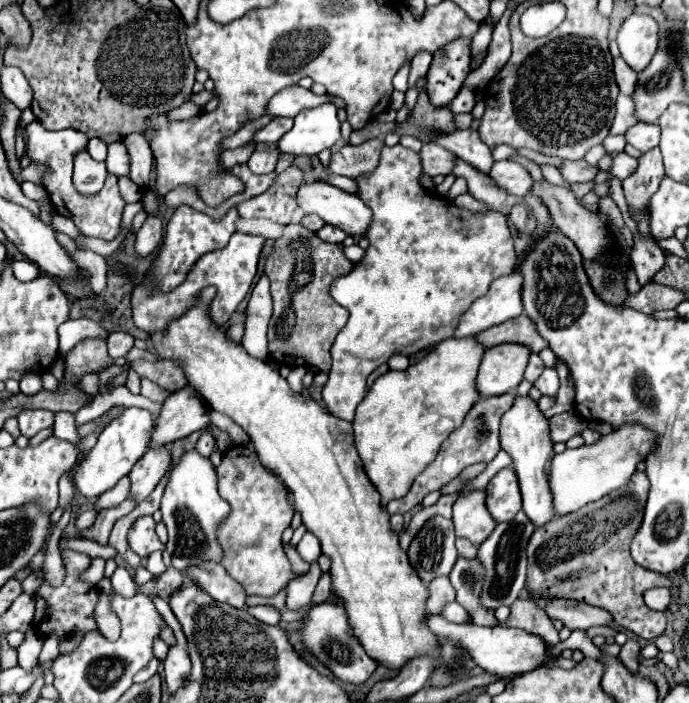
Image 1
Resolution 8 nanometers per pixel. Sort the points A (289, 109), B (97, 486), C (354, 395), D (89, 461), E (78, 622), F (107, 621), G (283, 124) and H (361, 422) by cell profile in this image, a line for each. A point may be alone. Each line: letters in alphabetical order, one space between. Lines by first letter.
A
B D
C
E
F
G
H

